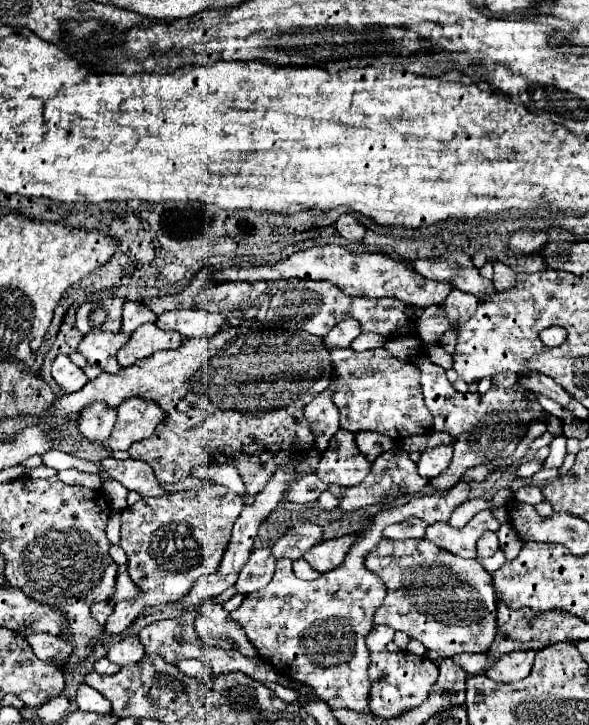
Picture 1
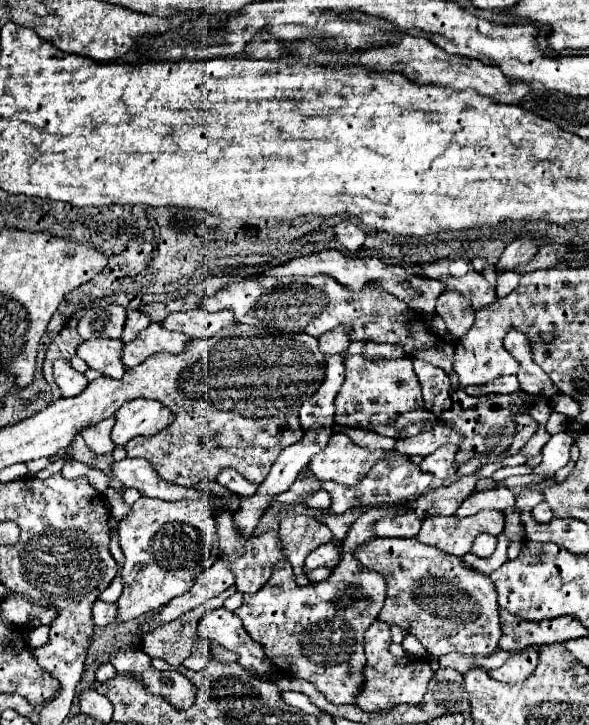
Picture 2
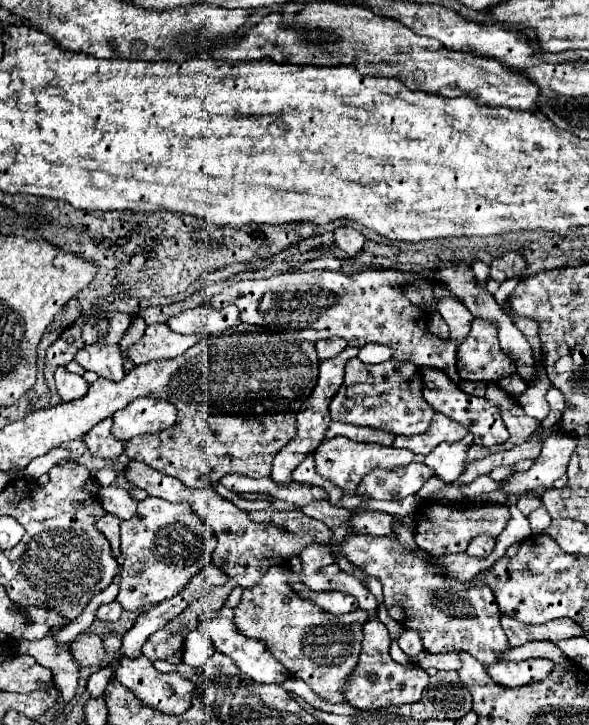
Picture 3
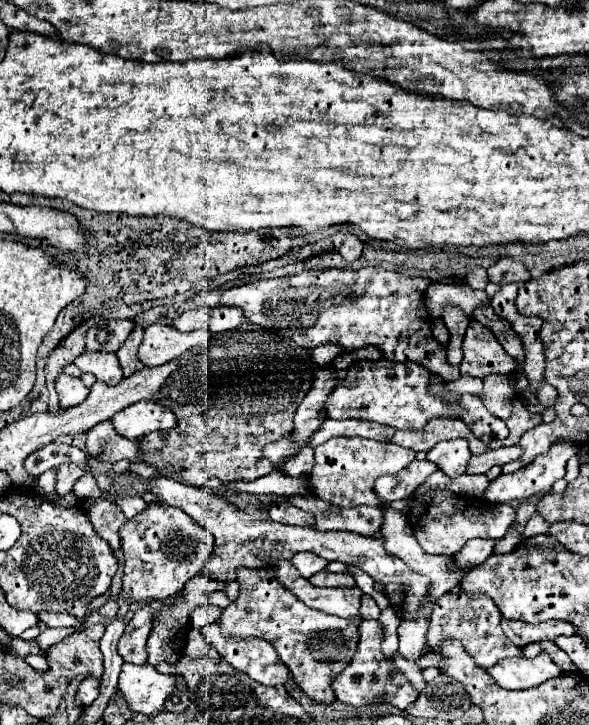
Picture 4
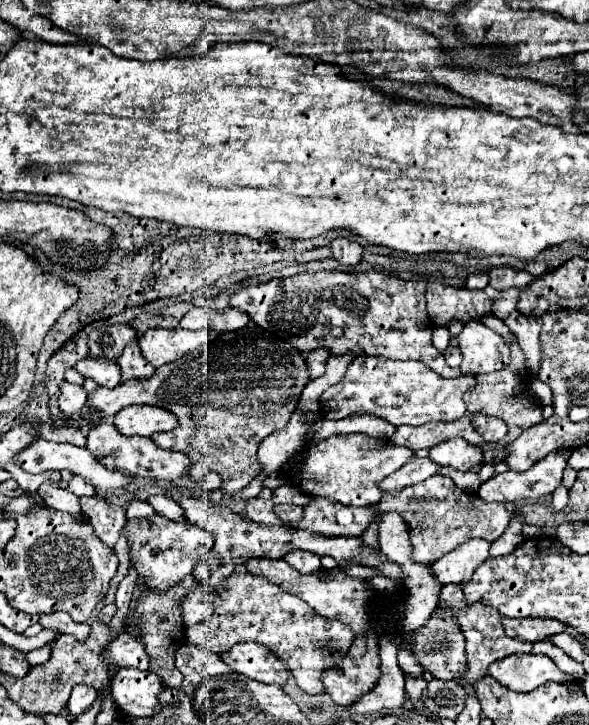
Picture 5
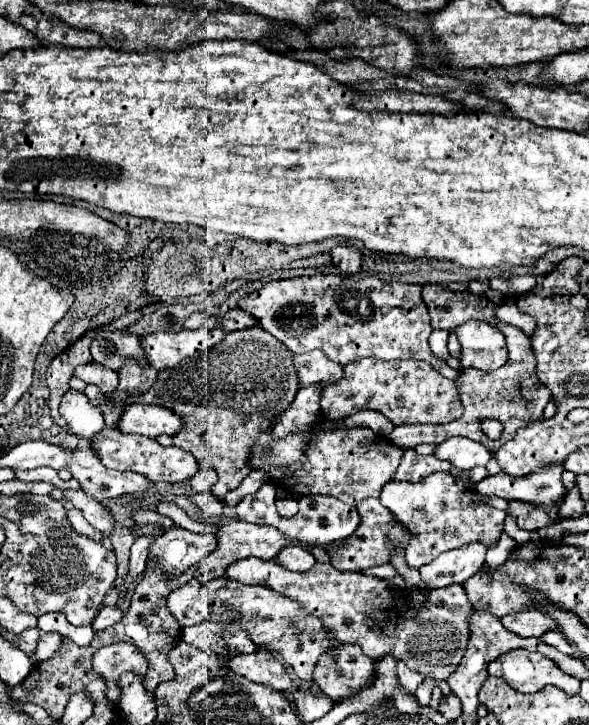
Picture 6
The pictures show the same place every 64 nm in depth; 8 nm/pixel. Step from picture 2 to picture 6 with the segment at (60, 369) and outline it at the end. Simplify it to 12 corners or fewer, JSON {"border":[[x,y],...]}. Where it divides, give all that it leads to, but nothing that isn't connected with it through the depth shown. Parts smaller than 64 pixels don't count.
{"border":[[64,392],[60,414],[70,432],[92,440],[104,426],[102,408],[84,392]]}

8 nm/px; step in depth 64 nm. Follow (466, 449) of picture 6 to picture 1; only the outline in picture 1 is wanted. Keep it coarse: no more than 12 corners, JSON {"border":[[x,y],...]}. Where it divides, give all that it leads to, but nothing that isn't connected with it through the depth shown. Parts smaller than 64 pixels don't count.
{"border":[[452,446],[424,450],[418,474],[440,476],[452,460]]}

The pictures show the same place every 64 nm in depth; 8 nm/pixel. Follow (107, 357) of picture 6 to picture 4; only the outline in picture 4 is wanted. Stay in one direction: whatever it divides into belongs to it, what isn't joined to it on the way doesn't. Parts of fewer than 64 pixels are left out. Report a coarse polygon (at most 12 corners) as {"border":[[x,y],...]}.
{"border":[[104,320],[86,332],[86,348],[116,352],[134,320]]}

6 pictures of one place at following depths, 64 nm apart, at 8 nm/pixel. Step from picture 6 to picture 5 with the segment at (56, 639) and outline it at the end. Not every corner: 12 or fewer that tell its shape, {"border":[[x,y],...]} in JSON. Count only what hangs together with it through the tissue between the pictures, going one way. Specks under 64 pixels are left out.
{"border":[[52,644],[26,654],[28,664],[44,664]]}

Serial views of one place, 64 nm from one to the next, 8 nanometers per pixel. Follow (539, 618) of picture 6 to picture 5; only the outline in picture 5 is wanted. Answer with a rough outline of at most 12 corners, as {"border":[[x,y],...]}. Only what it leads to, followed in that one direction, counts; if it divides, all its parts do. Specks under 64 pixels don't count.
{"border":[[502,618],[508,638],[540,642],[566,632],[560,620]]}

